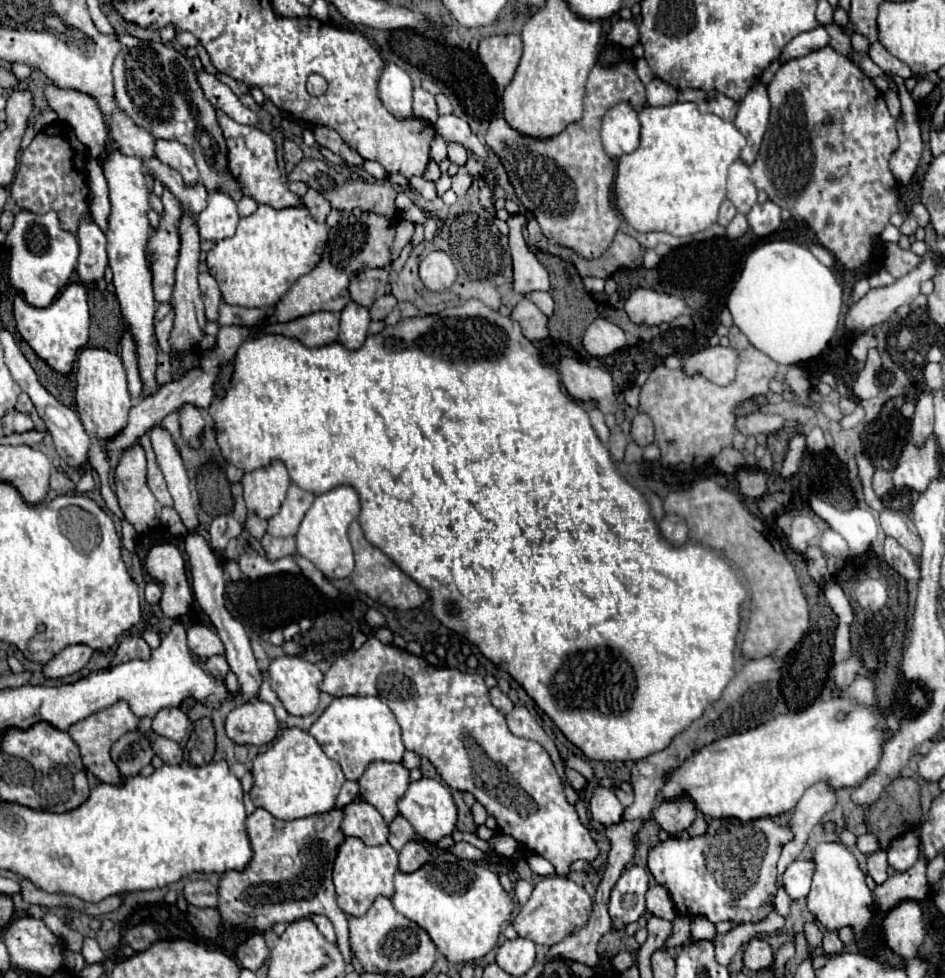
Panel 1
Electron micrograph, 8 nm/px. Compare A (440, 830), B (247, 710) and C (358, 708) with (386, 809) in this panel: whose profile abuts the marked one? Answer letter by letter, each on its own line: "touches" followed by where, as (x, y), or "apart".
A: touches (401, 796)
B: apart
C: touches (377, 760)

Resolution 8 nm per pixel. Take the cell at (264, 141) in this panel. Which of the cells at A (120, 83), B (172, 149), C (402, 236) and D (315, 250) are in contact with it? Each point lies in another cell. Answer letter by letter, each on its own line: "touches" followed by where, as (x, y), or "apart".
A: touches (226, 153)
B: apart
C: apart
D: touches (279, 208)

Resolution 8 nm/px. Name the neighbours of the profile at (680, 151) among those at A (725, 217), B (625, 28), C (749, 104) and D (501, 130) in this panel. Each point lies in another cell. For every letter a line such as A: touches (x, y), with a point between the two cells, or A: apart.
A: touches (718, 210)
B: apart
C: touches (743, 136)
D: touches (612, 194)

